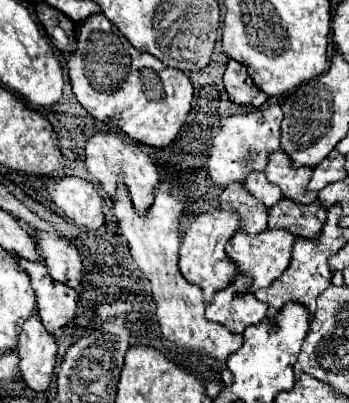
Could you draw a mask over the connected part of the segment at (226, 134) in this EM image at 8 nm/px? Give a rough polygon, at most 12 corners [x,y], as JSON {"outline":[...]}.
{"outline":[[280,103],[234,113],[208,153],[216,185],[280,149]]}

